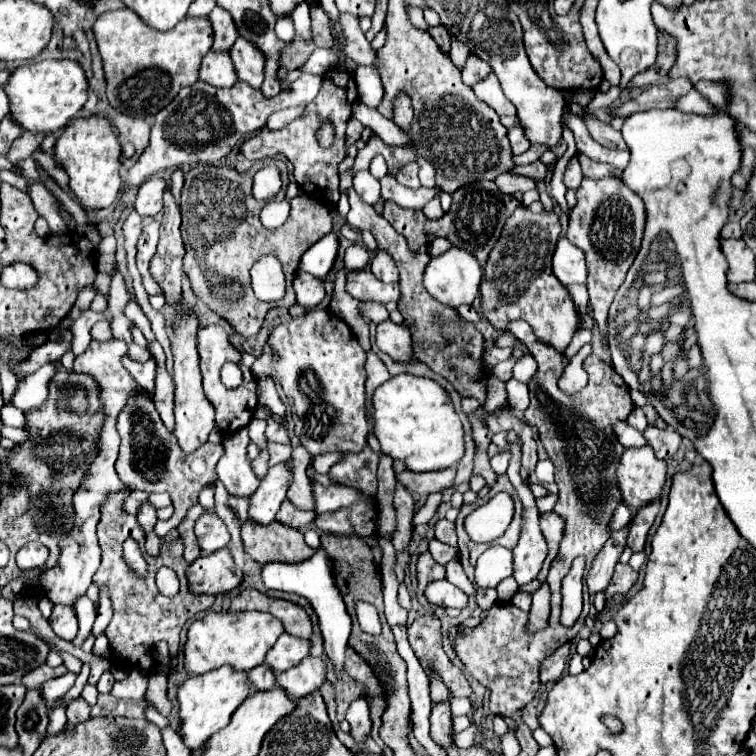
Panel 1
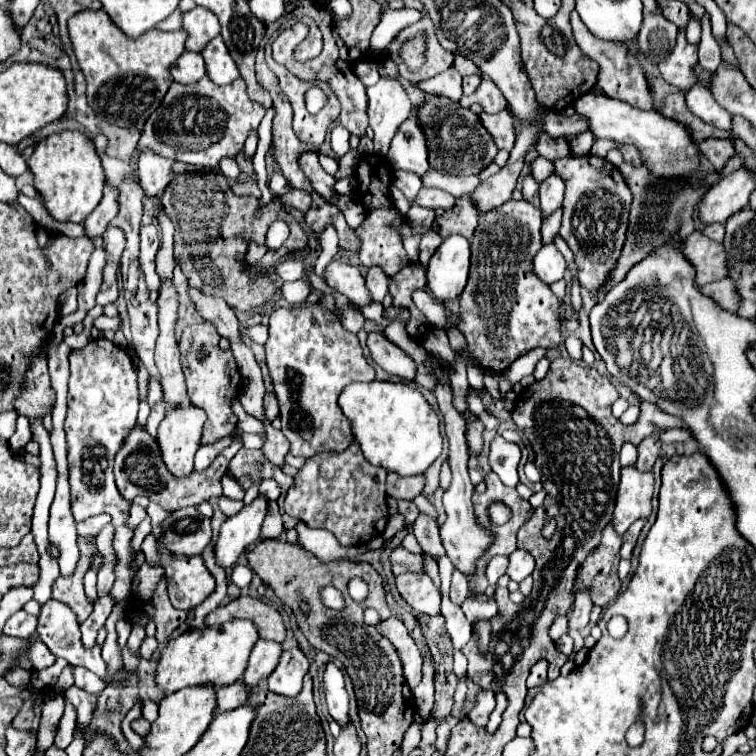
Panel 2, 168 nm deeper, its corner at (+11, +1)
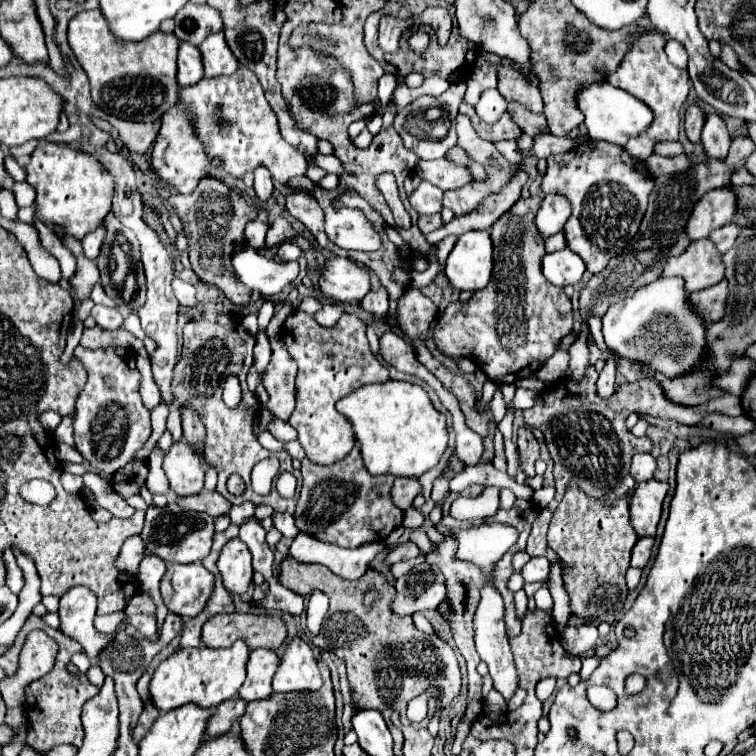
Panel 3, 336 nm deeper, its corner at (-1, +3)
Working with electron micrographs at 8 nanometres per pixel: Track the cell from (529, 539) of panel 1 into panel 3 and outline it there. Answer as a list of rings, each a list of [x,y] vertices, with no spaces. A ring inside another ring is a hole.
[[[532,557],[524,567],[522,567],[522,577],[526,583],[532,581],[546,581],[548,579],[548,569],[550,563],[546,557]]]

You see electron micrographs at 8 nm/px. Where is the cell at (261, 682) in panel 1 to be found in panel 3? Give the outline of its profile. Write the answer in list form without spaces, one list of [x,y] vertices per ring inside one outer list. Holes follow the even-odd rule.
[[[232,697],[232,699],[220,703],[214,709],[214,715],[208,721],[206,737],[216,737],[216,735],[222,735],[222,733],[230,731],[232,725],[244,715],[246,705],[248,703],[244,703],[244,699],[240,699],[240,697]]]

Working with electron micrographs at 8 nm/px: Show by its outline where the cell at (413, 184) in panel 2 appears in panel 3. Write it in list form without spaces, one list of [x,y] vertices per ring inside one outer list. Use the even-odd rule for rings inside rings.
[[[426,181],[418,185],[418,189],[410,195],[410,205],[420,213],[420,215],[430,215],[442,211],[442,191]]]

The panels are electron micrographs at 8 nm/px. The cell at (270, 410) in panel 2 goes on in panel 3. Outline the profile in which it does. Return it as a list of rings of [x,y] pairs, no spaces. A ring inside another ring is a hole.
[[[280,337],[270,339],[272,345],[272,359],[264,375],[264,387],[270,395],[266,407],[280,419],[288,421],[294,411],[294,377],[296,377],[296,363],[288,357],[284,343]]]

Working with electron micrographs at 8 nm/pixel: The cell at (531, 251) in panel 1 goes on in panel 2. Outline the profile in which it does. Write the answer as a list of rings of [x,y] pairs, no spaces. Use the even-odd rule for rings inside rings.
[[[510,199],[502,207],[488,211],[480,217],[480,223],[472,237],[472,267],[468,285],[460,295],[460,321],[458,329],[466,337],[466,351],[488,373],[504,373],[512,361],[530,349],[552,349],[560,345],[560,301],[546,283],[540,283],[532,271],[532,259],[542,247],[540,237],[542,213],[526,199]]]

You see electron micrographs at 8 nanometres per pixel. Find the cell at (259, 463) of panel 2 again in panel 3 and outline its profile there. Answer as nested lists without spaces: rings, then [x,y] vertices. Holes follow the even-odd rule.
[[[206,319],[190,321],[184,327],[184,347],[182,347],[182,357],[180,357],[178,363],[206,363],[206,365],[176,365],[172,391],[178,397],[180,405],[188,405],[188,407],[198,411],[202,423],[208,429],[208,437],[206,437],[206,443],[204,443],[204,457],[206,457],[206,465],[212,465],[218,471],[218,487],[216,487],[216,491],[220,491],[230,503],[242,503],[242,501],[252,501],[254,505],[268,503],[268,505],[274,507],[274,511],[280,513],[288,511],[288,513],[294,515],[303,481],[300,470],[292,469],[292,457],[286,451],[280,451],[280,453],[274,455],[268,449],[264,449],[256,441],[256,437],[252,435],[252,423],[254,423],[254,417],[256,417],[256,413],[260,409],[260,403],[256,401],[256,397],[252,393],[248,393],[248,387],[246,387],[246,373],[252,367],[254,343],[256,343],[254,335],[244,331],[244,327],[240,323],[218,325],[218,323],[212,323],[212,321],[206,321]],[[236,327],[238,327],[238,341],[236,341]],[[232,373],[240,379],[242,395],[244,395],[240,405],[234,407],[234,409],[226,407],[224,401],[222,401],[224,379],[228,375],[232,375]],[[264,457],[278,457],[280,471],[290,471],[296,477],[297,488],[294,498],[282,499],[275,488],[271,489],[268,497],[256,495],[250,489],[252,467],[258,461],[262,461]],[[232,473],[238,473],[246,481],[246,491],[240,497],[234,497],[228,491],[228,487],[226,487],[226,479]]]

